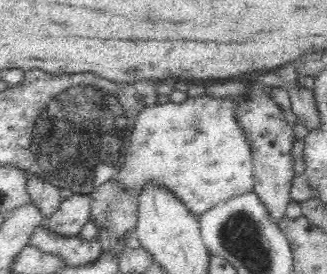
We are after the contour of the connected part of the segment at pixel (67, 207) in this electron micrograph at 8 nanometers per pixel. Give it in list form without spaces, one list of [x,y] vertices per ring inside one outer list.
[[[72,194],[64,200],[58,211],[45,219],[45,226],[59,236],[74,237],[80,235],[83,226],[90,220],[91,197],[84,194]]]

